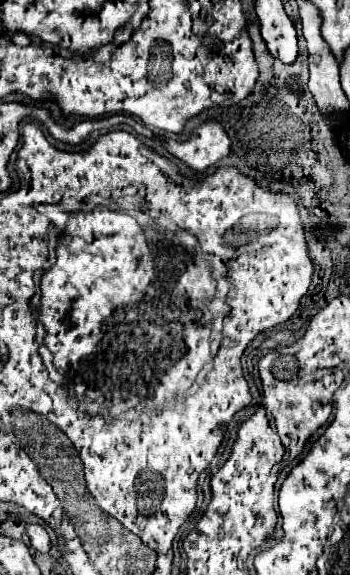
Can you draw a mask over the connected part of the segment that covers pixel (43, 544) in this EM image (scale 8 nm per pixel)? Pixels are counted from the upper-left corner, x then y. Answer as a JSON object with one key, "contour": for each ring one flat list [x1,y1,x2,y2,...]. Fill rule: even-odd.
{"contour":[[27,524,25,532,29,536,29,546,31,548,35,548,37,552,49,552,51,540,49,540,47,530,41,524]]}

